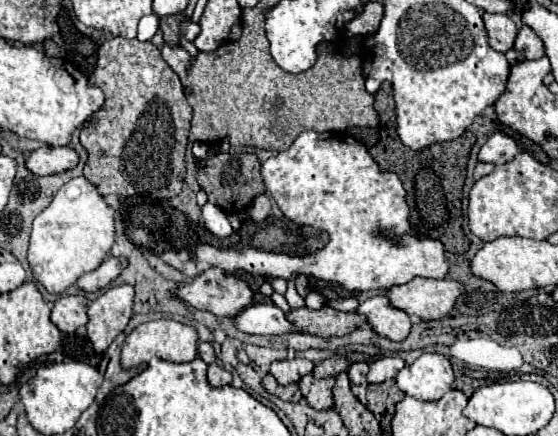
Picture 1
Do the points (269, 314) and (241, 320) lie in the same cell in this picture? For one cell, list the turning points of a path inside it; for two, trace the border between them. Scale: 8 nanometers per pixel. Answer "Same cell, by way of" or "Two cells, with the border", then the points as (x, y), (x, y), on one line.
Same cell, by way of (255, 316)

